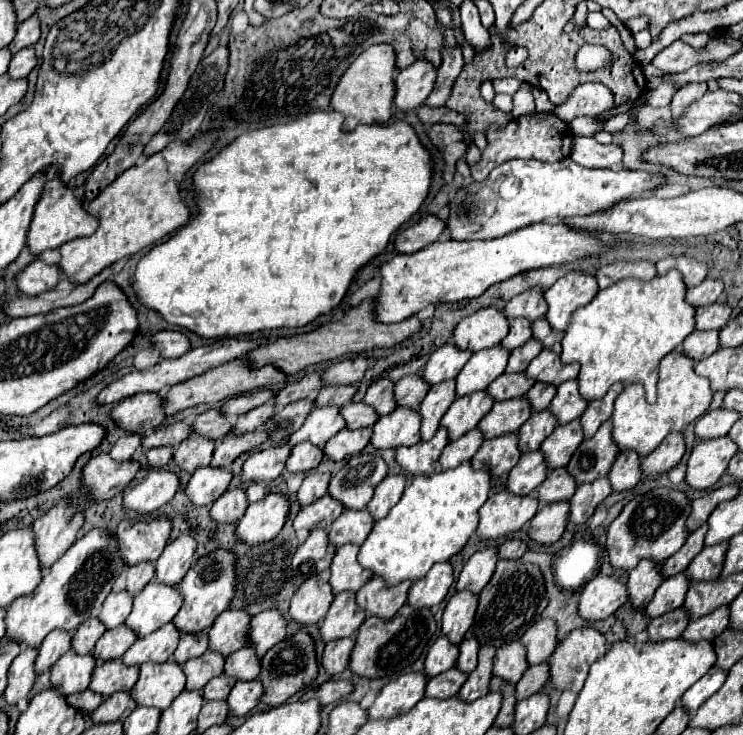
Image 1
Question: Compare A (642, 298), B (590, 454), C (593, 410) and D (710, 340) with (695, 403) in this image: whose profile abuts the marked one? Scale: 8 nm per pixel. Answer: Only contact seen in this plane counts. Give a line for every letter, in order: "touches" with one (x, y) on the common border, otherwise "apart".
A: touches (657, 381)
B: touches (613, 437)
C: touches (614, 401)
D: touches (687, 355)

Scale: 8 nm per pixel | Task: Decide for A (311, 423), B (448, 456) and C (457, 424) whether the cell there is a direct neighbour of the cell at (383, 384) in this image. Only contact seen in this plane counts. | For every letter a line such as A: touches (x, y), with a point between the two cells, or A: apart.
A: apart
B: apart
C: apart

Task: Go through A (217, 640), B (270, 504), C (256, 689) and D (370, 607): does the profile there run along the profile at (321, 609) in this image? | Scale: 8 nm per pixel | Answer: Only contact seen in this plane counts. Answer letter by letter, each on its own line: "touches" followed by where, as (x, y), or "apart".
A: apart
B: apart
C: apart
D: apart

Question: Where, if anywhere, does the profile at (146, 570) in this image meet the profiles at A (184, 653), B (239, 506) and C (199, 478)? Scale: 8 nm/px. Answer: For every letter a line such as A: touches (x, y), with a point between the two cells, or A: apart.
A: apart
B: apart
C: apart

